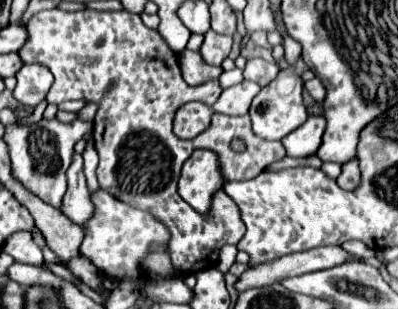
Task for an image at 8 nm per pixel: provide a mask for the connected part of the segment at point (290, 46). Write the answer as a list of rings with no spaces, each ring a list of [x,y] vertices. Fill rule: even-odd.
[[[278,26],[278,30],[280,30],[280,34],[284,36],[284,50],[286,50],[286,60],[288,60],[288,64],[292,66],[294,62],[296,62],[296,58],[300,58],[300,52],[302,52],[302,46],[294,40],[294,38],[290,38],[288,36],[288,32],[286,32],[286,28],[284,26]]]

